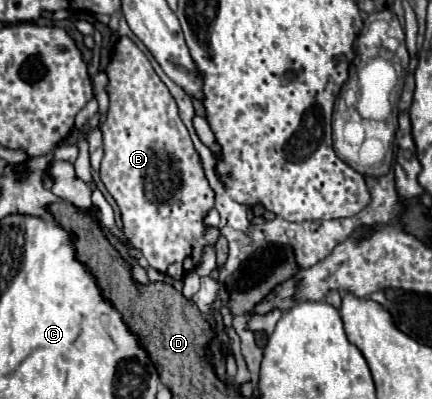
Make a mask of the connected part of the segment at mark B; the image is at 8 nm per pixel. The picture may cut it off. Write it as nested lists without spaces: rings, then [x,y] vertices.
[[[129,37],[119,39],[119,43],[115,47],[115,55],[107,67],[107,75],[109,75],[109,85],[107,85],[109,111],[107,111],[105,123],[101,125],[103,149],[105,149],[105,157],[101,161],[101,181],[107,187],[107,191],[115,197],[115,201],[121,209],[121,219],[123,219],[121,231],[123,231],[127,243],[123,243],[121,237],[115,237],[99,221],[97,209],[95,209],[95,213],[91,211],[91,215],[95,215],[99,227],[103,229],[103,233],[107,233],[107,239],[111,241],[111,245],[117,249],[117,253],[129,265],[129,273],[139,275],[139,281],[145,281],[139,285],[147,284],[149,278],[147,271],[139,265],[139,261],[129,255],[129,249],[141,251],[141,255],[149,261],[149,265],[153,269],[159,269],[159,273],[169,275],[173,279],[181,279],[197,267],[203,247],[213,245],[219,237],[217,229],[205,229],[205,225],[203,225],[205,213],[213,207],[213,191],[203,175],[199,155],[193,149],[189,133],[179,119],[177,105],[175,105],[173,97],[169,95],[163,81],[157,77],[149,59],[137,49],[137,45]]]

